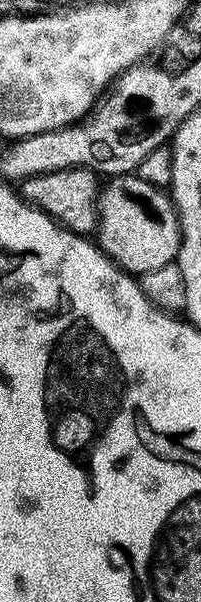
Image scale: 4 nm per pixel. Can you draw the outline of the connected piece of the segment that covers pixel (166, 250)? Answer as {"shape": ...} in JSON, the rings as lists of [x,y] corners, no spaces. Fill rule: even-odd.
{"shape":[[[135,172],[108,177],[99,191],[99,213],[97,245],[128,274],[142,276],[178,259],[183,230],[166,189],[141,180]]]}

